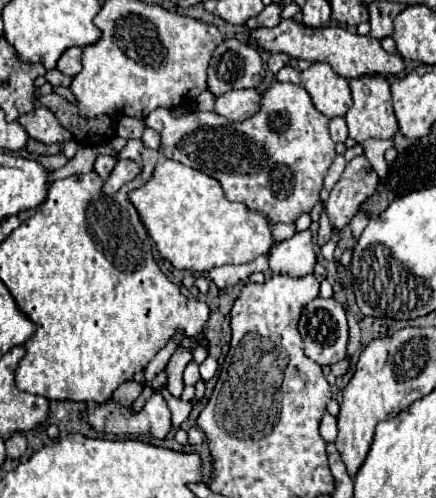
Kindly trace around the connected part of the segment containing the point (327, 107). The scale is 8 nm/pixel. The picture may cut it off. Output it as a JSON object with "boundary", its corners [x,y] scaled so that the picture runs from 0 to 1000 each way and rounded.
{"boundary":[[[718,127],[709,139],[690,143],[690,171],[713,191],[727,223],[745,235],[791,235],[805,215],[800,163],[773,151],[750,127]]]}

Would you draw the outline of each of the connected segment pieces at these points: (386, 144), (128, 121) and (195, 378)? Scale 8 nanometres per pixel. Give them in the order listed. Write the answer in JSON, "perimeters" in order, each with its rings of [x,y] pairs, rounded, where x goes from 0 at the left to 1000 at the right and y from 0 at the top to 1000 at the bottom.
{"perimeters":[[[[842,279],[833,287],[837,315],[851,323],[856,339],[865,343],[869,355],[888,351],[888,327],[883,327],[883,303],[901,295],[897,279]]],[[[268,235],[268,271],[282,279],[323,279],[333,247],[300,235]]],[[[438,725],[420,749],[420,767],[424,773],[447,775],[459,763],[456,733]]]]}

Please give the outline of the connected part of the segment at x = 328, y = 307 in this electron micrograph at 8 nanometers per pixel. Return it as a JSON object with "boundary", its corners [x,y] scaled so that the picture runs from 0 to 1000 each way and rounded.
{"boundary":[[[727,596],[713,608],[704,608],[690,624],[690,641],[686,641],[686,669],[700,693],[700,713],[727,729],[727,733],[764,733],[778,729],[791,709],[796,709],[796,641],[791,641],[791,624],[787,612],[773,608],[764,596],[759,600],[741,600]]]}

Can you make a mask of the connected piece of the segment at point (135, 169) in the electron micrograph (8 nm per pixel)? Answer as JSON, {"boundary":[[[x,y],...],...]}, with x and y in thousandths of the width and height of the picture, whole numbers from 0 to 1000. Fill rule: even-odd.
{"boundary":[[[273,319],[264,339],[250,347],[250,355],[236,363],[236,388],[241,392],[259,392],[264,384],[273,384],[287,367],[296,367],[310,351],[319,351],[323,339],[310,323],[291,323],[291,319]]]}

